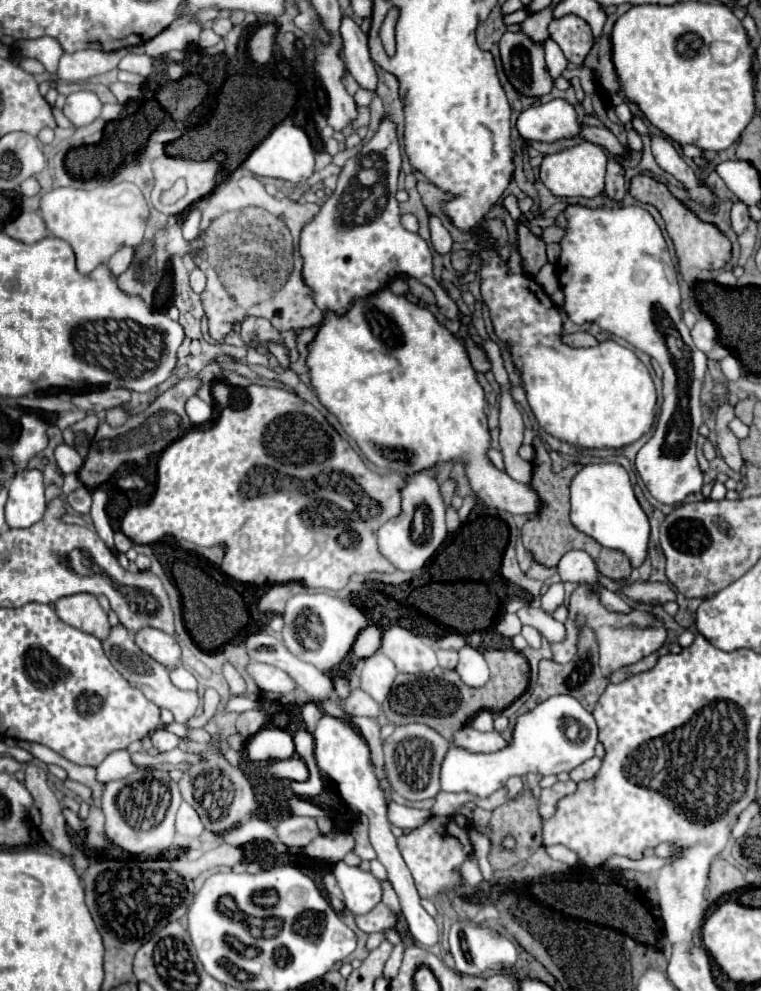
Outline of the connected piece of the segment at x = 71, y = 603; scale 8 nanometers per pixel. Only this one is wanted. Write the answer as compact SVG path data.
M78 593L78 595L62 597L54 607L56 607L56 615L64 623L68 623L84 633L90 633L100 641L108 639L108 633L110 633L108 615L102 611L102 607L94 595Z

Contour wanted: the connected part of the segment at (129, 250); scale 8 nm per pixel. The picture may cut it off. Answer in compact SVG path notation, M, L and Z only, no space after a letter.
M122 247L120 251L116 251L108 261L108 269L112 271L112 275L118 277L120 273L124 273L124 269L128 269L128 265L132 263L132 257L134 257L134 247Z

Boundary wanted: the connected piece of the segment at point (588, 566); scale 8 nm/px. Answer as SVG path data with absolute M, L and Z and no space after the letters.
M578 549L564 553L564 557L558 563L558 575L562 581L590 583L592 587L600 587L598 575L596 575L596 565L594 565L592 557Z

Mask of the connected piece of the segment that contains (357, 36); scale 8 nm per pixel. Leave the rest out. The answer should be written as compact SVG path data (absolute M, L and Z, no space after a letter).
M342 17L340 23L340 37L344 41L344 63L352 77L358 81L364 89L376 89L376 65L370 59L368 45L366 45L366 33L354 23L352 17Z

